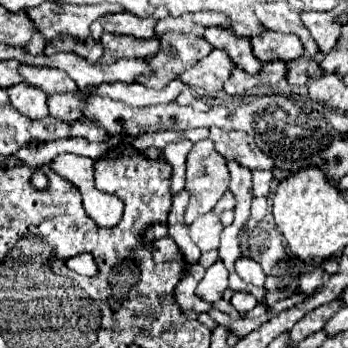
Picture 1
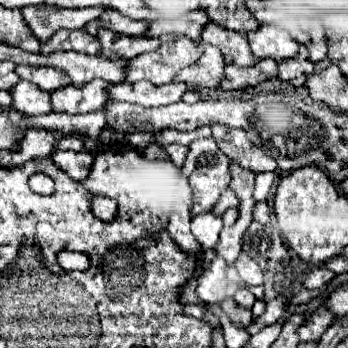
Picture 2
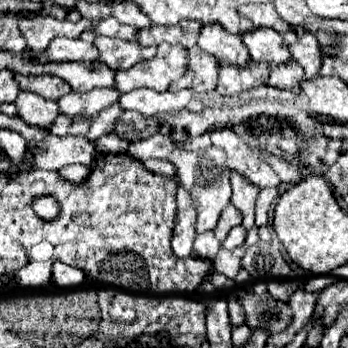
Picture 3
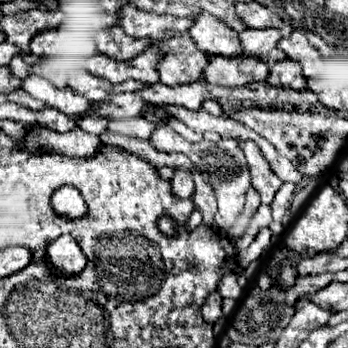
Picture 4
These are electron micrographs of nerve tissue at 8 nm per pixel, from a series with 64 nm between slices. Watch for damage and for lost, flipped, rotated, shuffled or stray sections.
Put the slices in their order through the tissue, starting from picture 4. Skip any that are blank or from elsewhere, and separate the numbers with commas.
4, 3, 2, 1

